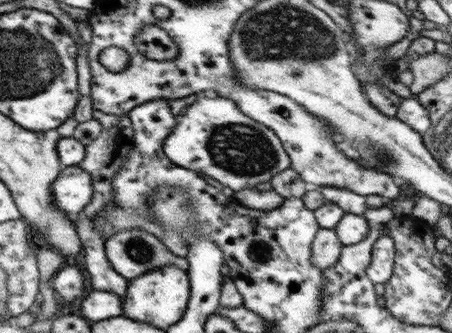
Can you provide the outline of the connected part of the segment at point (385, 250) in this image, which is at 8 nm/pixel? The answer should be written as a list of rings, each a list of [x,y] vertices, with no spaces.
[[[384,235],[372,247],[372,258],[366,268],[368,278],[373,284],[385,284],[392,276],[396,249],[393,238]]]

